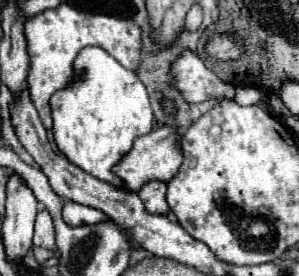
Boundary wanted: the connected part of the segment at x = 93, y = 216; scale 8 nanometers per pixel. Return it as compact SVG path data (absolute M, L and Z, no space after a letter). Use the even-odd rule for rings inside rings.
M67 201L63 205L63 221L67 225L71 225L71 227L81 227L81 225L87 225L87 223L107 221L107 215L97 211L97 209L93 209L93 207L85 207L85 205Z

